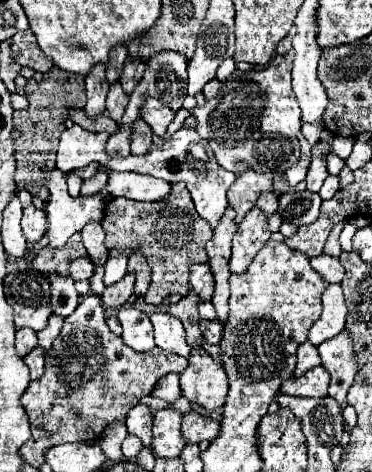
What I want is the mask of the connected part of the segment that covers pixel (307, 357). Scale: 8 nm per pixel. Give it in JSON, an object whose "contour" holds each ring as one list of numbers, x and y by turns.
{"contour":[[306,340,304,344,298,346,298,350,296,350,296,358,298,358,298,362,296,362,296,368,294,368,294,372,292,372,294,378,302,376,306,370,310,370,310,368,314,368,314,366,320,364,318,350,316,350,308,340]]}

